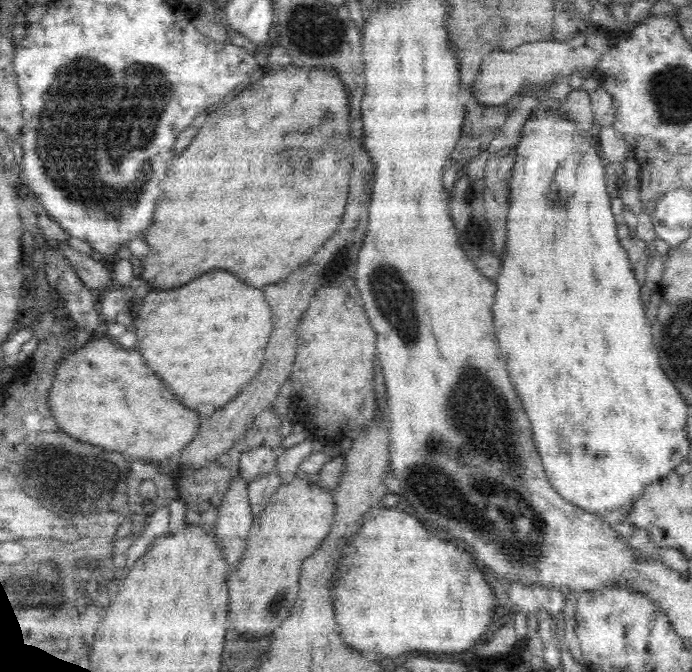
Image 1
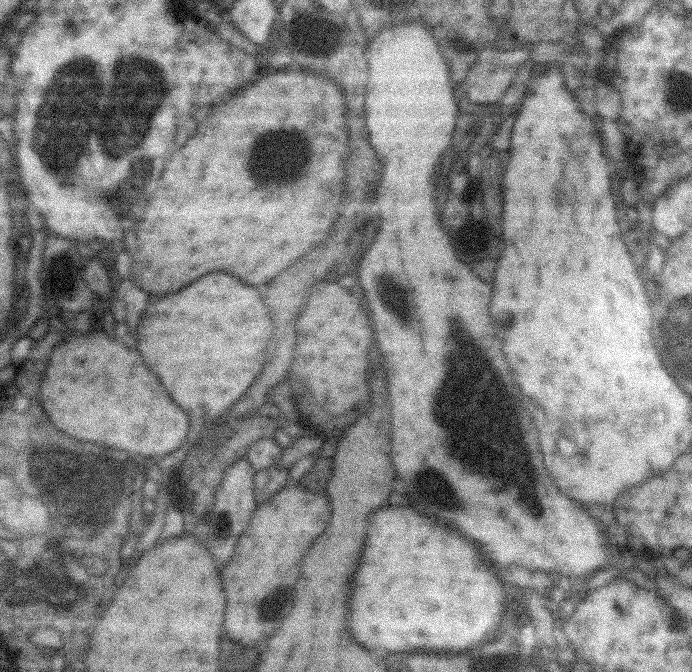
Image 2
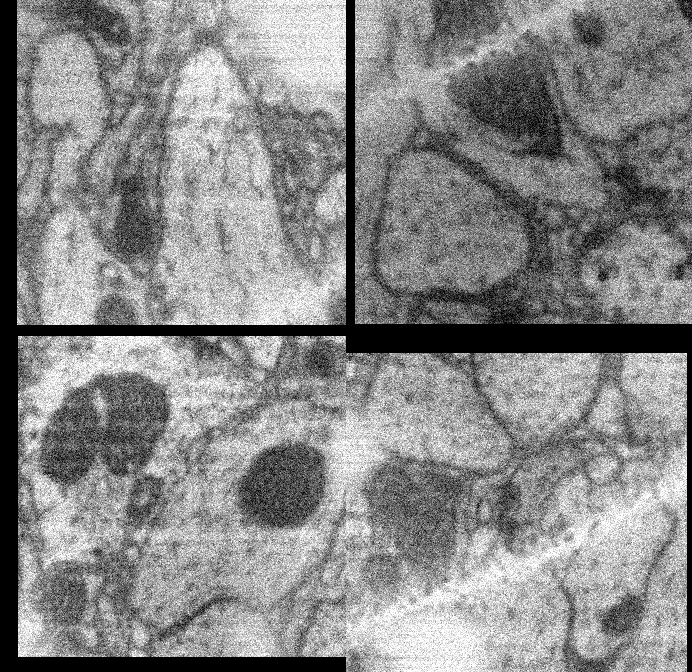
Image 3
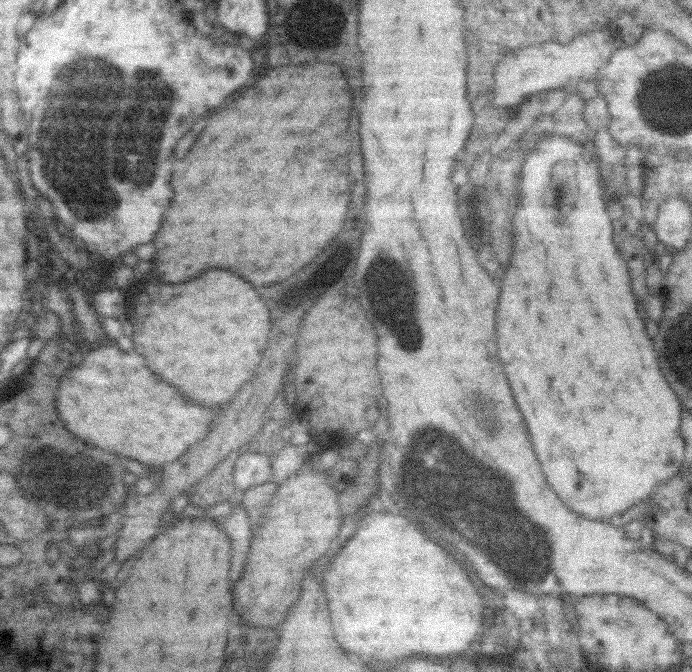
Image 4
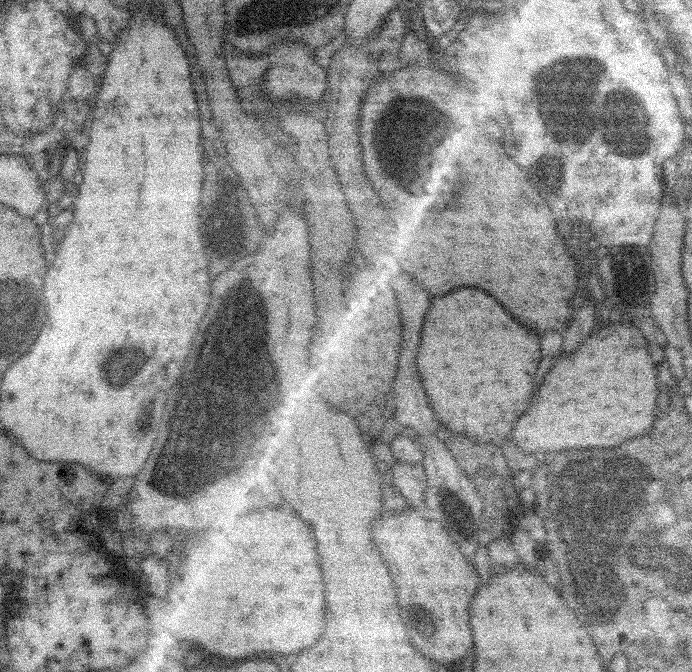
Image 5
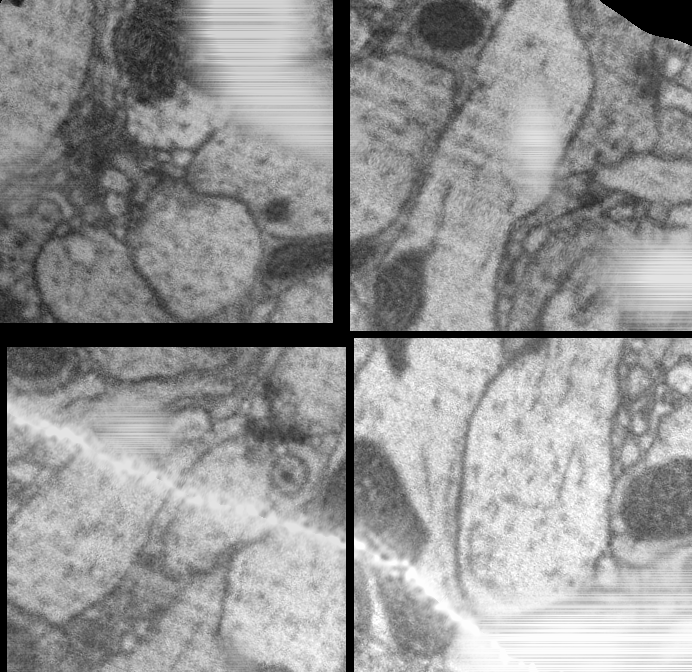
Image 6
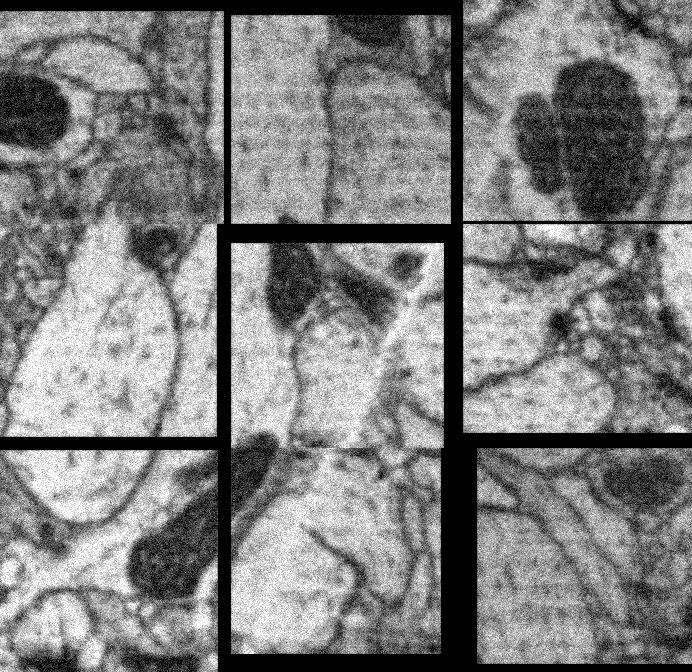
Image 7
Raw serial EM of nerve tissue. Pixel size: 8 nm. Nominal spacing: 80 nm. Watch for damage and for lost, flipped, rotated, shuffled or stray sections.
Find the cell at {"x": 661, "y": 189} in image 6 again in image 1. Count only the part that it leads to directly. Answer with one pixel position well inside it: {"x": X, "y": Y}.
{"x": 505, "y": 73}

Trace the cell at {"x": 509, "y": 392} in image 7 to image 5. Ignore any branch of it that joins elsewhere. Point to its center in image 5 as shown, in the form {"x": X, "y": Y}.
{"x": 603, "y": 395}

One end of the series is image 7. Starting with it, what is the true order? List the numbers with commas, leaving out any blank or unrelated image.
7, 6, 4, 1, 2, 3, 5

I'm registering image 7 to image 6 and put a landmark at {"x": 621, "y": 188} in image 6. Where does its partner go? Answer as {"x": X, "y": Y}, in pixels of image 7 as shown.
{"x": 148, "y": 92}

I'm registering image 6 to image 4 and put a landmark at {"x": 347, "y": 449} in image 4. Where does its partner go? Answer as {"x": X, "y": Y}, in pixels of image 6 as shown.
{"x": 293, "y": 443}

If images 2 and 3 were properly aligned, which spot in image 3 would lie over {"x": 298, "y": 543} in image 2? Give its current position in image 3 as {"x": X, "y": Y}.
{"x": 648, "y": 554}

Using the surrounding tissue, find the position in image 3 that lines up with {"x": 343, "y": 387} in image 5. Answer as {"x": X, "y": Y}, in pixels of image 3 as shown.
{"x": 671, "y": 399}

